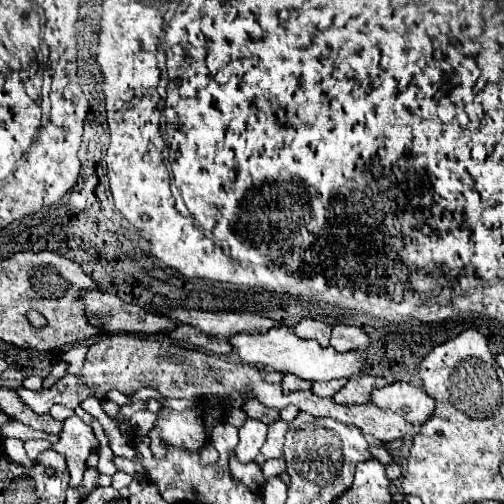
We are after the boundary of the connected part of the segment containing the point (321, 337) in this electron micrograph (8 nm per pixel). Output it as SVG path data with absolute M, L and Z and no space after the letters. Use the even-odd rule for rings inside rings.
M303 318L297 326L295 326L295 334L299 338L315 338L323 348L329 346L329 336L331 336L331 326L315 320L315 318Z

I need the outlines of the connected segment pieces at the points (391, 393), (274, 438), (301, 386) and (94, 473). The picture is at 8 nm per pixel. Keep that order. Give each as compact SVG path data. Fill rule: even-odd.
M393 382L381 390L373 390L371 402L401 414L411 424L421 424L433 414L433 398L429 398L421 388L407 382Z
M277 420L273 424L269 424L269 432L267 432L267 440L261 448L261 454L269 460L269 458L279 458L281 450L283 450L283 438L287 432L287 422Z
M285 374L283 382L281 382L281 388L283 388L283 392L291 394L295 390L309 390L311 382L303 382L303 378L295 378L293 374Z
M87 466L87 468L85 468L83 482L81 482L81 486L77 486L77 492L79 492L79 494L89 494L91 490L95 490L99 476L101 476L101 472L99 472L97 468L93 468L93 466Z

